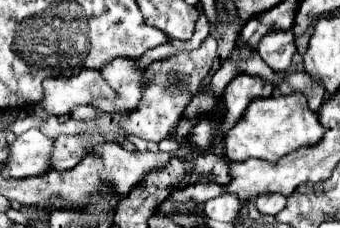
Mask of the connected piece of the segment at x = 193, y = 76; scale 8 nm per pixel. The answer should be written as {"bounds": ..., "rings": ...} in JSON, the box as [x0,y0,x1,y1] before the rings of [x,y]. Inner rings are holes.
{"bounds":[123,41,215,143],"rings":[[[205,41],[195,51],[183,51],[183,53],[177,53],[177,55],[157,63],[155,73],[151,73],[151,81],[147,81],[147,89],[143,89],[141,103],[137,105],[137,109],[133,109],[129,113],[129,117],[123,119],[125,135],[135,135],[135,137],[141,137],[145,141],[155,141],[155,143],[169,137],[169,133],[177,125],[185,105],[191,101],[191,97],[195,93],[199,93],[199,83],[209,73],[213,57],[215,57],[215,47],[211,47]]]}

